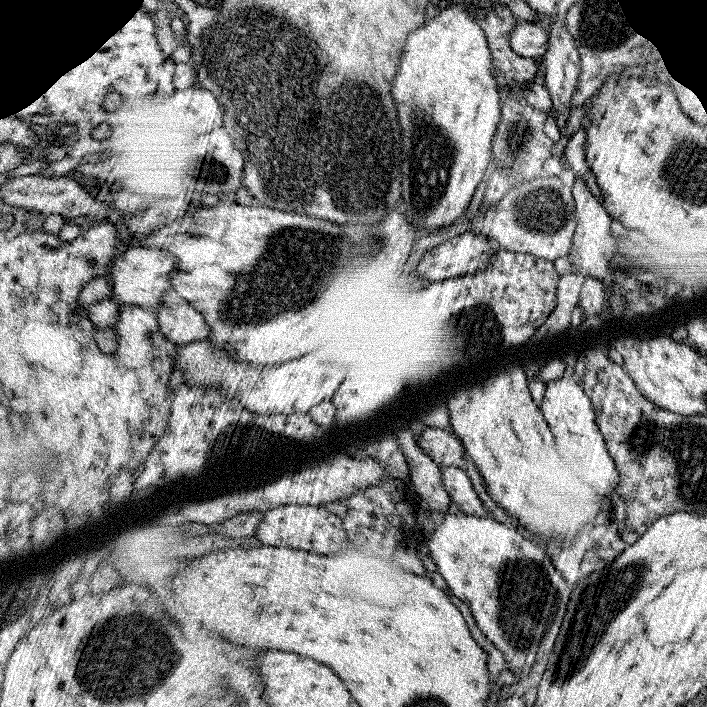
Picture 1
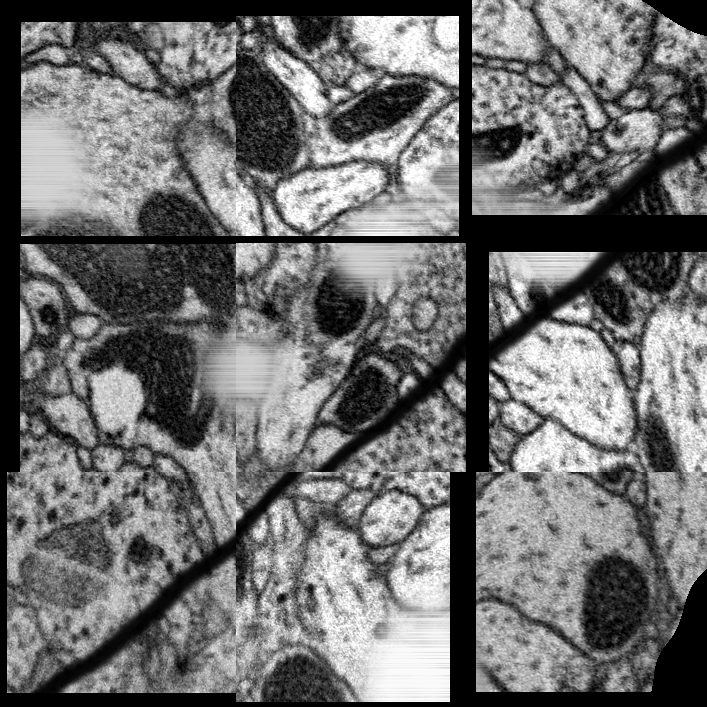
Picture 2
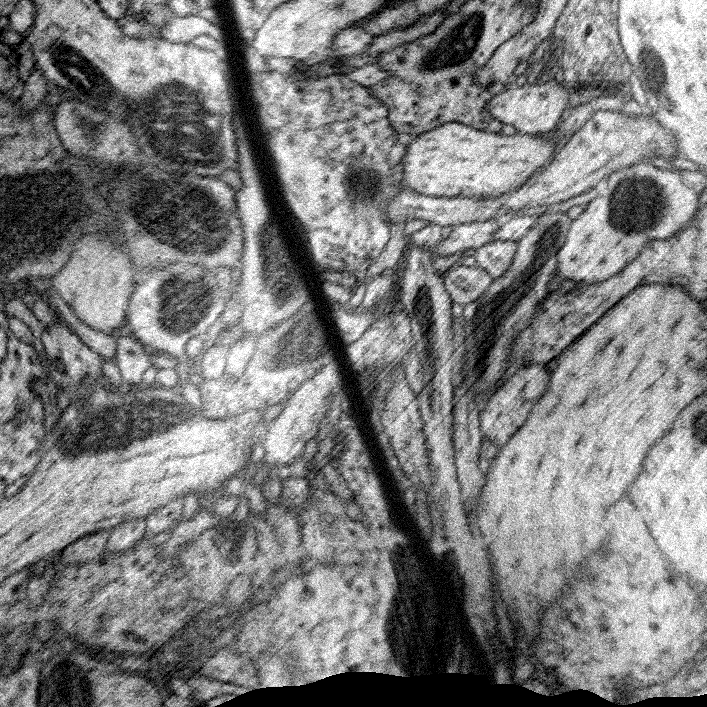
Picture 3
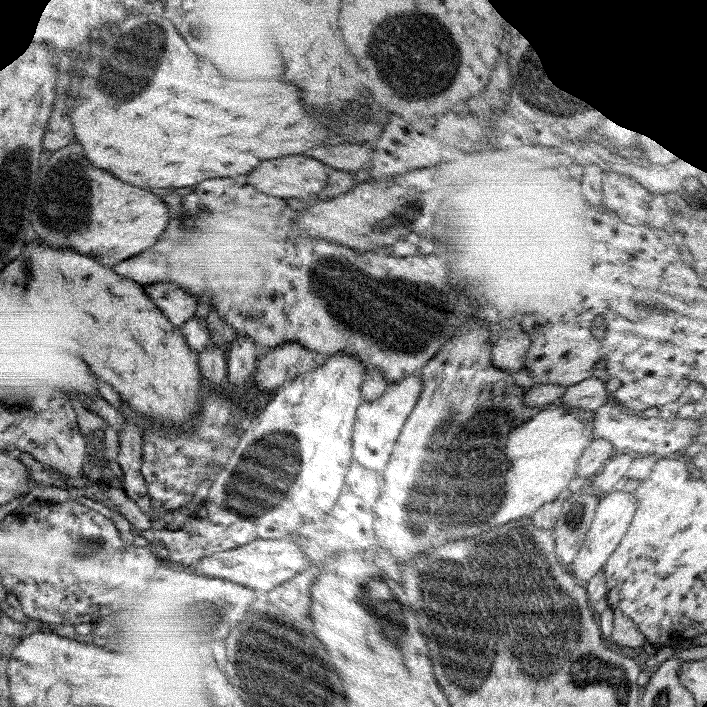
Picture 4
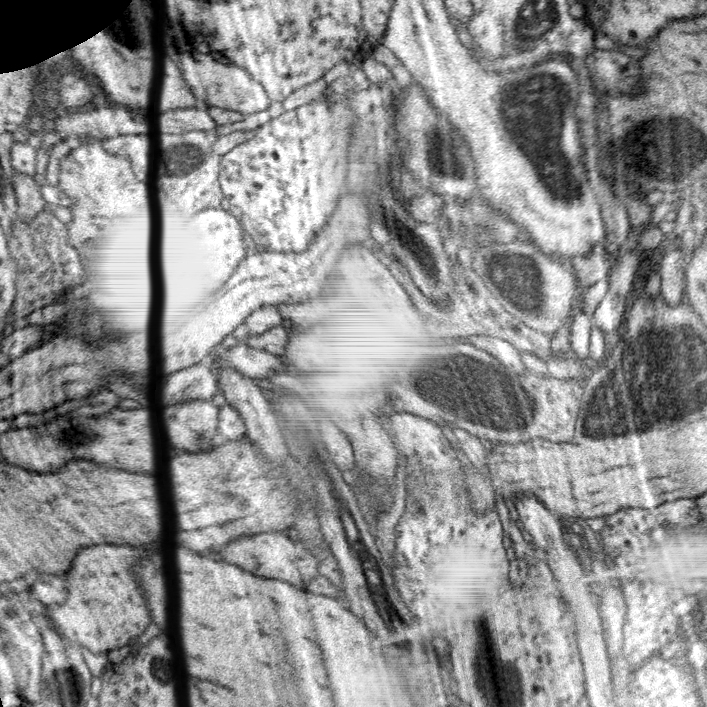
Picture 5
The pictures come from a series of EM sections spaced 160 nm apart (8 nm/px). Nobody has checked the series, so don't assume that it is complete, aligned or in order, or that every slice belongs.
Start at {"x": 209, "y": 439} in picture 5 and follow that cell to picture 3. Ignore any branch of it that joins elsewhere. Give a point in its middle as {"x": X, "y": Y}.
{"x": 495, "y": 255}

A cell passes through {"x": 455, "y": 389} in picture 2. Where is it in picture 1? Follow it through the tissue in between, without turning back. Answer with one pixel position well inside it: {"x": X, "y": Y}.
{"x": 432, "y": 495}

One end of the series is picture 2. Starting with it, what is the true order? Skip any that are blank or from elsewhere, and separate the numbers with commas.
2, 4, 1, 3, 5

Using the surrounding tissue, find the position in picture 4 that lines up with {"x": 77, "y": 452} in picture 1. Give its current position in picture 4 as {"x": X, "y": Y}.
{"x": 617, "y": 274}

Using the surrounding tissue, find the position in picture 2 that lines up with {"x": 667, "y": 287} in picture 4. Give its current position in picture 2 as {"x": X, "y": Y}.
{"x": 64, "y": 577}

